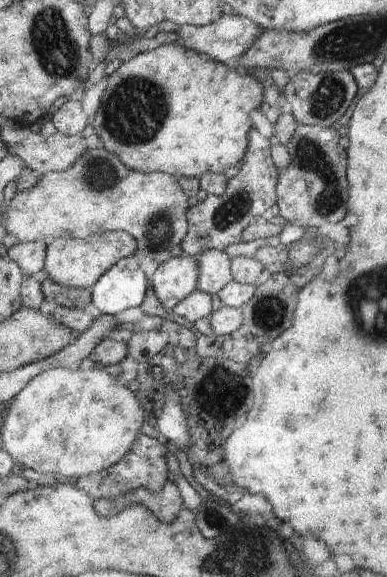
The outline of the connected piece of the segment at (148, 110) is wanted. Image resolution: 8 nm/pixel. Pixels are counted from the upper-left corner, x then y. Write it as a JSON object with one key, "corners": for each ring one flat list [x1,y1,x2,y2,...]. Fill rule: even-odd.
{"corners":[[175,42,163,44,154,50,143,52,133,59,123,62,118,70,115,70,113,74,107,77,107,81,108,85,102,95,99,108,94,115,94,120,91,123,104,147,110,152,113,152,117,157,120,157,121,161,123,161,127,167,133,167,135,171,141,173,165,172,176,178,187,176,197,178,198,180,207,172,223,174,229,167,235,167,237,163,243,161,248,151,249,138,253,129,253,121,251,121,249,113,251,113,253,109,260,109,264,102,265,93,263,84,256,77,251,77,251,75,248,74,240,76,235,72,233,66,227,69,225,64,222,65,220,62,213,62,209,60,207,56,201,55,195,50,190,50]]}

